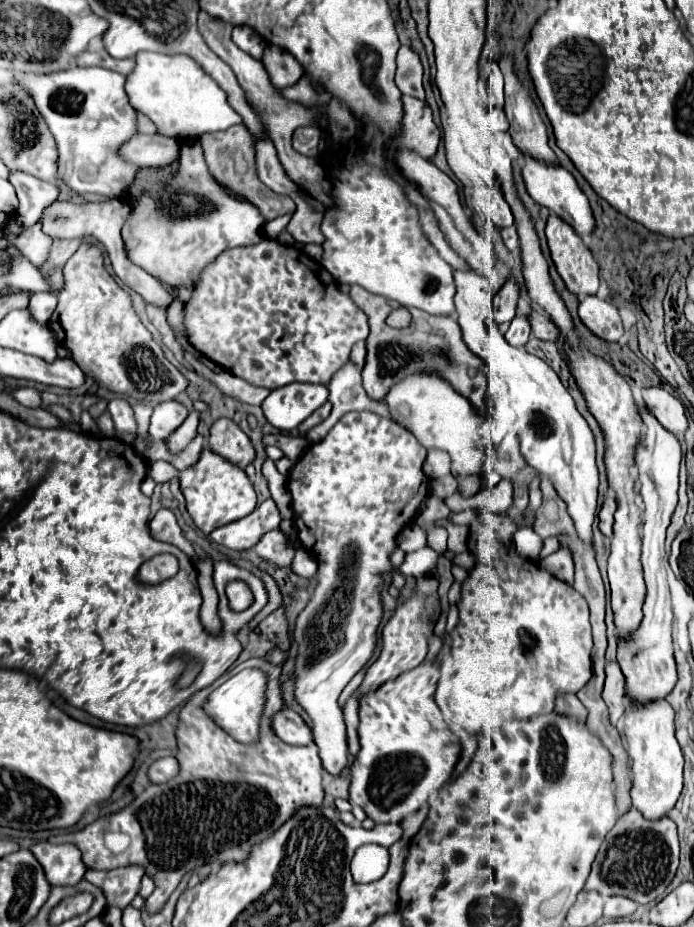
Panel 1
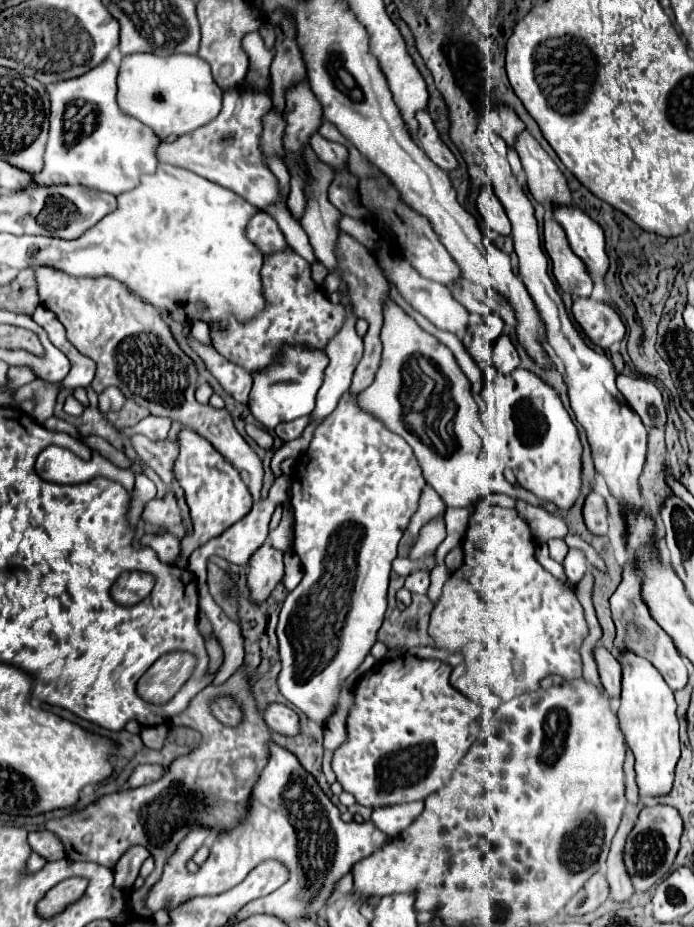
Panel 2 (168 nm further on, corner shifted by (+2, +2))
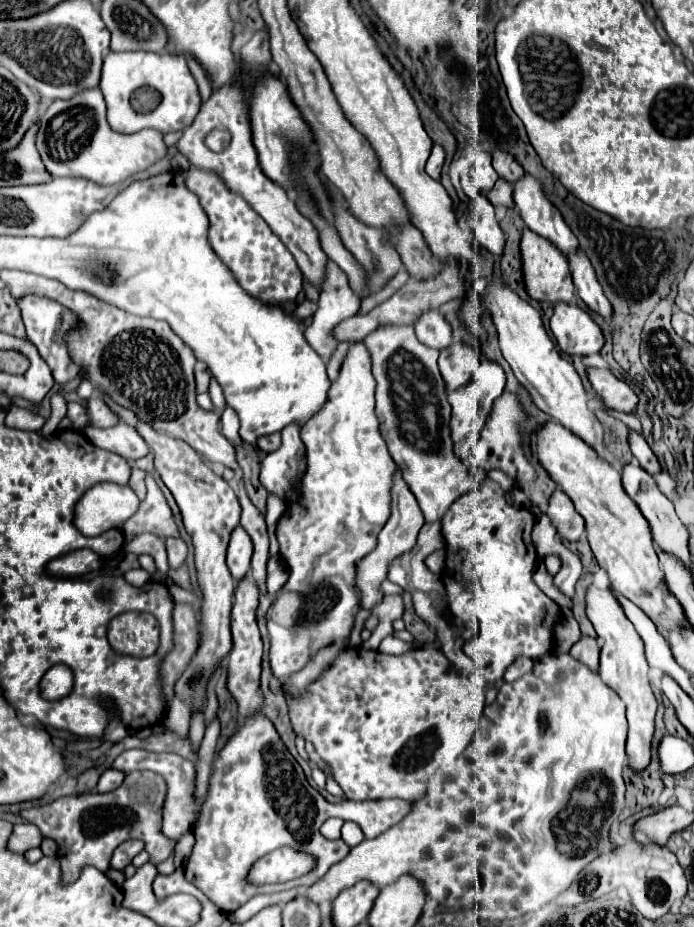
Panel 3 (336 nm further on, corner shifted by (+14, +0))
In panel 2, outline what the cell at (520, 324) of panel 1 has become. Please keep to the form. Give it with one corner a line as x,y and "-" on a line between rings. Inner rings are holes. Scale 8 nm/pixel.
500,335
500,339
494,345
494,355
492,355
490,367
496,369
500,375
508,375
518,365
520,365
520,359
518,359
516,345
510,341
508,335

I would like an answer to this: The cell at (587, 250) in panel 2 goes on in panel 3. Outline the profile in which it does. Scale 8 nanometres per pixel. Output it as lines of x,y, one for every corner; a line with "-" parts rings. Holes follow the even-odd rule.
576,249
576,257
572,257
572,261
568,261
568,263
570,263
574,285
578,289
578,295
582,297
582,301
592,311
600,313
606,321
610,321
610,317
612,317
610,301
604,297
600,283
596,281
596,273
592,269
592,263
588,261
588,257
584,257
584,251

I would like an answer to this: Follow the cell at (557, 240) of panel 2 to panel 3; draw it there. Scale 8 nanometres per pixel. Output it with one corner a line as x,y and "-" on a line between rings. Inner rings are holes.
524,229
522,241
520,241
520,251
522,251
522,261
524,261
526,287
528,287
528,295
532,299
549,301
552,304
570,303
574,299
574,283
570,277
568,261
560,253
560,249
556,249
556,245
552,245
550,241
544,241
544,237
540,237
538,233

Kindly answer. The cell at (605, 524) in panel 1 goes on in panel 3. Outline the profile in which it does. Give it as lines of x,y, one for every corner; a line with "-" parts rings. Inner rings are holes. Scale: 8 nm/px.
562,489
554,491
546,513
552,519
552,523
556,525
556,531
562,539
578,541
580,537
584,537
584,533
586,533
584,519
580,517
580,513
576,513
572,499

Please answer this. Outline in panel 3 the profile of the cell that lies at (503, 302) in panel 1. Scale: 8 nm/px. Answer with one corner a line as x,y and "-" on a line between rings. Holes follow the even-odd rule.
468,341
452,343
448,349
442,349
438,365
440,373
446,377
444,381
448,385
448,391
466,385
472,379
472,373
476,371
478,363
480,355

